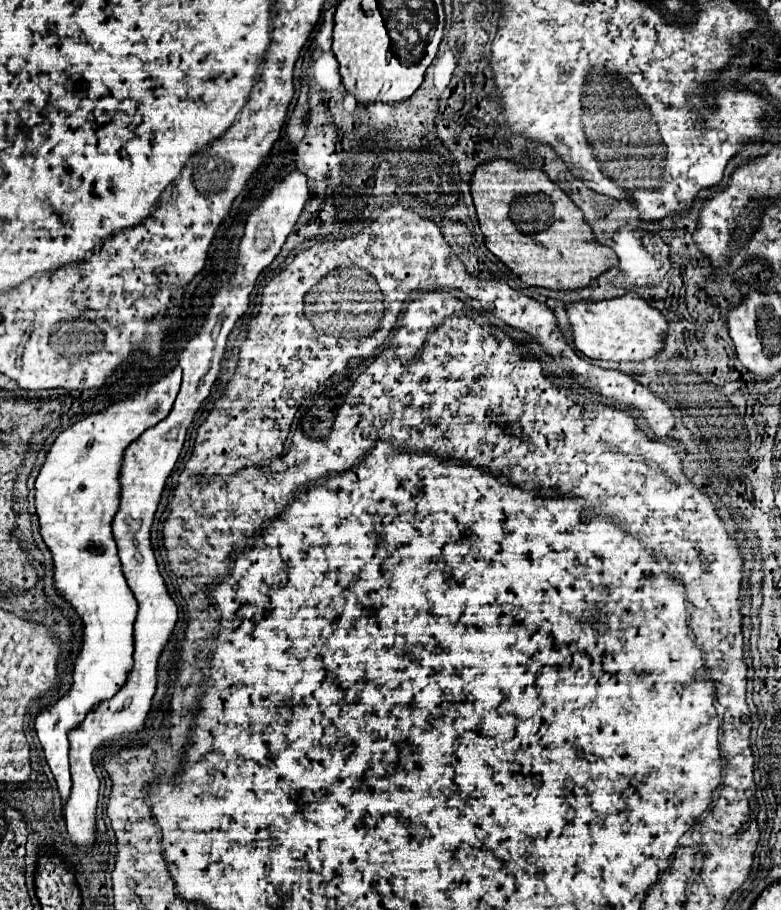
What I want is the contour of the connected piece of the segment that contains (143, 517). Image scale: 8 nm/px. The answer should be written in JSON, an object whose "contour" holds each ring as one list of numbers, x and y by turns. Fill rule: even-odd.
{"contour":[[295,170,289,176,285,176,283,182,279,182,265,196,259,208,251,212,251,216,247,218,243,238,241,238,235,274,231,282,215,294,213,306,207,314,207,320,201,332,181,352,179,366,183,368,183,384,173,404,173,410,169,412,165,420,161,420,157,426,145,430,137,440,133,440,123,452,123,464,119,472,121,496,119,496,119,510,113,518,113,538,117,542,119,560,121,560,127,584,139,602,139,612,135,620,135,654,133,654,135,666,129,674,127,684,111,700,101,702,97,708,93,708,87,714,85,722,79,728,75,728,69,736,69,744,71,744,69,762,71,762,73,788,69,794,69,802,65,806,65,822,67,822,67,834,73,848,91,852,95,846,95,810,97,810,101,784,93,770,93,752,115,738,139,734,145,728,145,720,149,716,151,702,157,688,157,662,179,620,177,604,167,592,167,586,163,582,163,576,159,574,159,566,157,566,153,546,151,546,151,526,153,526,155,512,165,490,165,482,177,464,187,428,193,422,195,412,199,410,201,402,211,394,211,388,215,380,219,378,221,362,227,350,227,338,231,330,235,328,237,320,245,314,249,306,249,296,255,286,255,280,261,274,261,270,265,270,273,262,273,258,279,254,307,198,309,198,307,178,299,170]]}

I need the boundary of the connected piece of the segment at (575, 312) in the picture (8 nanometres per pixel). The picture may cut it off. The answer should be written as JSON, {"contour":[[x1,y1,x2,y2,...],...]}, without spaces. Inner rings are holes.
{"contour":[[625,294,611,300,577,300,565,304,573,330,575,348,587,358,601,360,645,360,663,350,663,334,667,334,665,316,651,308,641,296]]}

